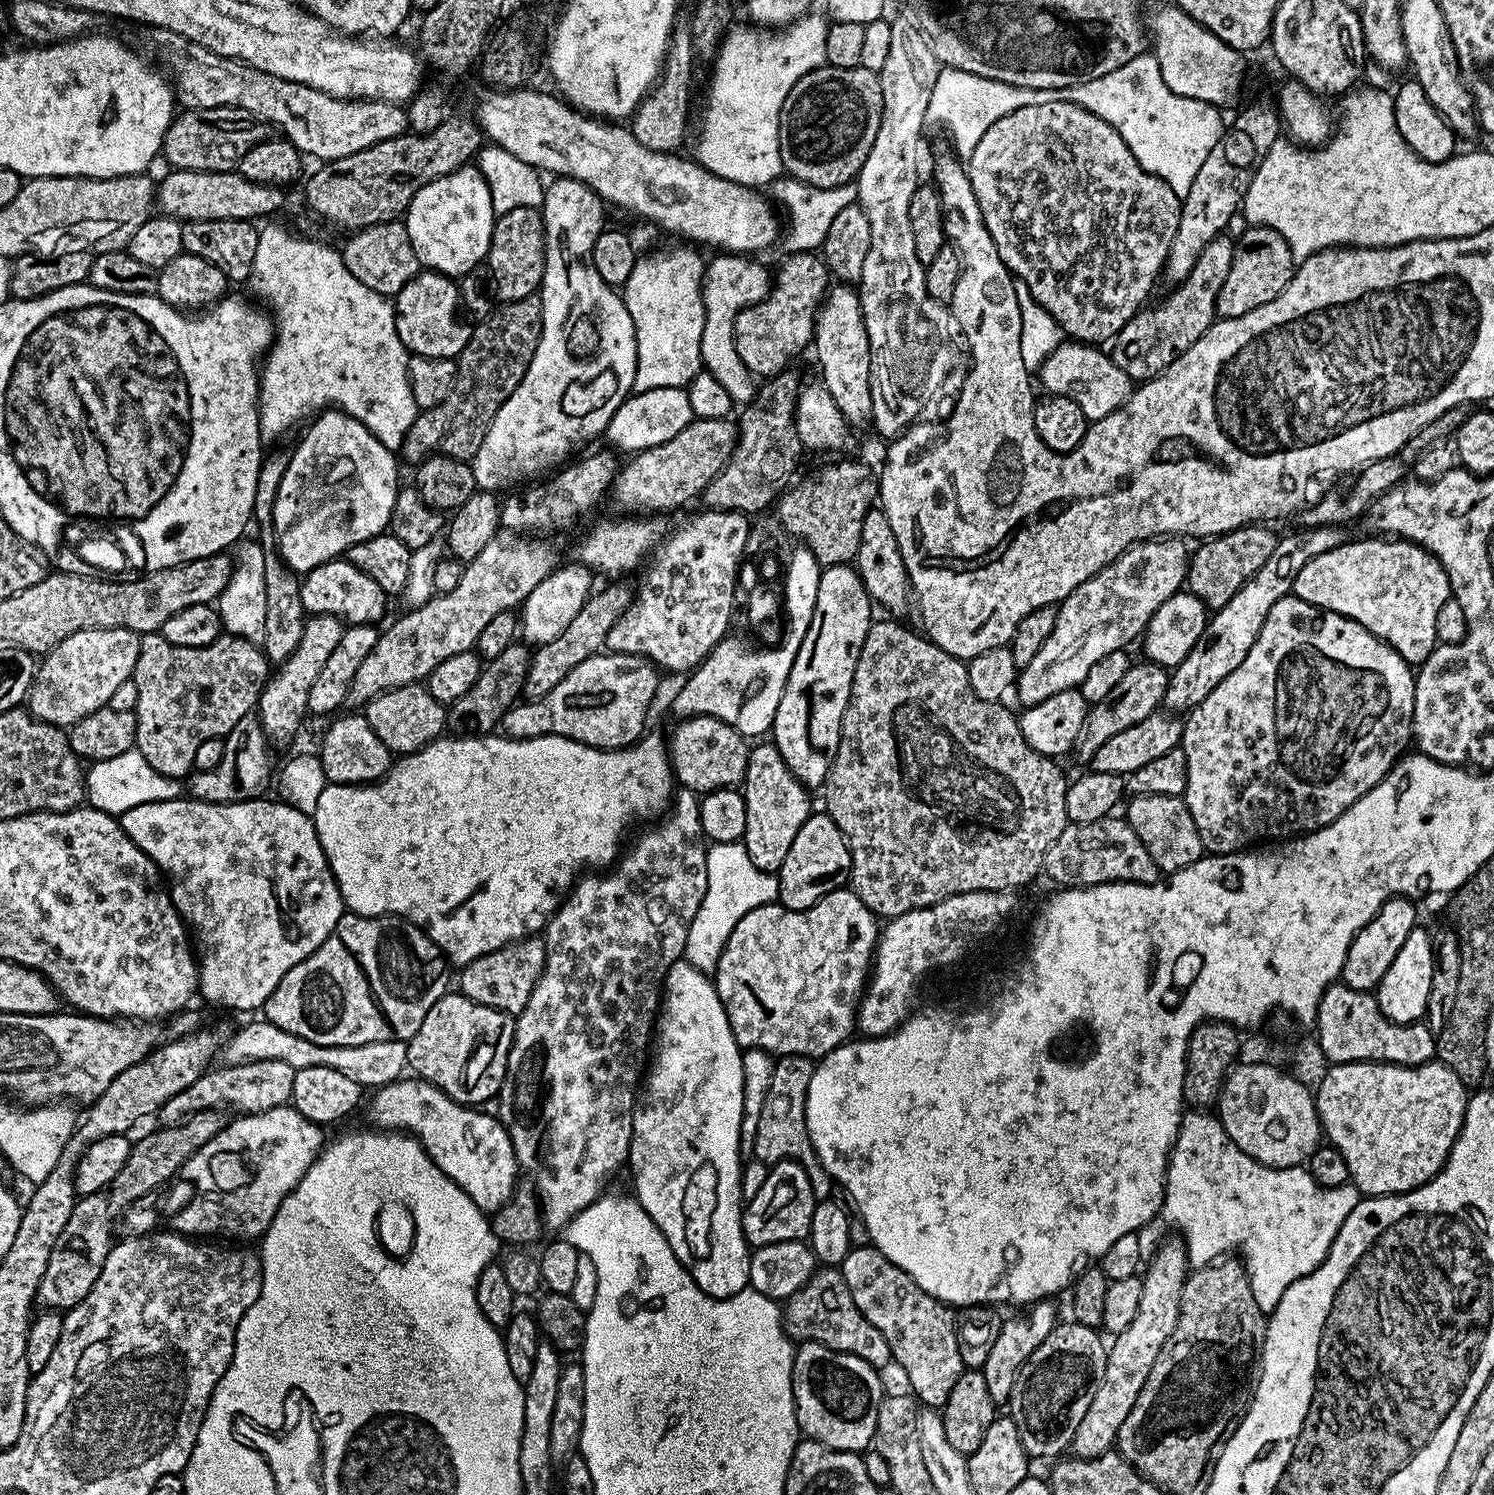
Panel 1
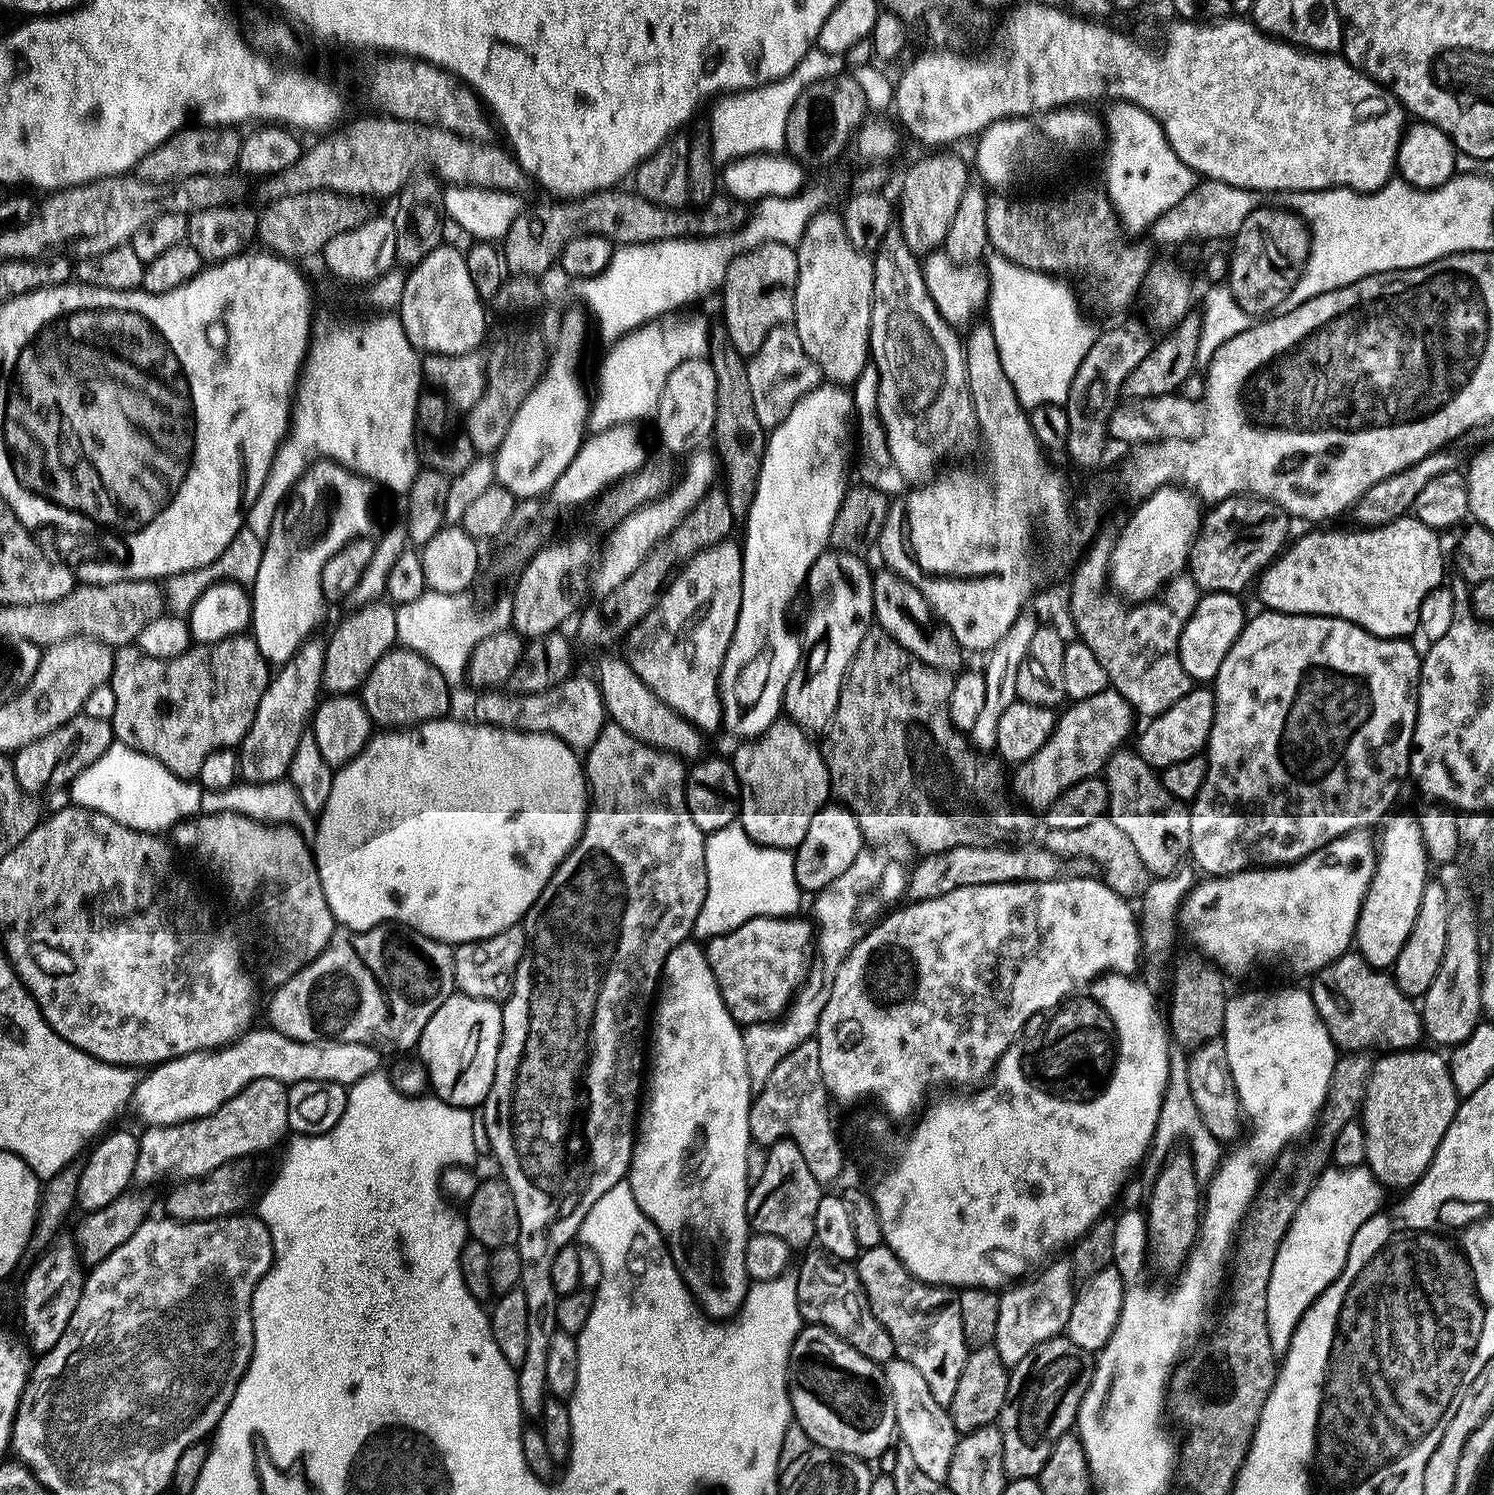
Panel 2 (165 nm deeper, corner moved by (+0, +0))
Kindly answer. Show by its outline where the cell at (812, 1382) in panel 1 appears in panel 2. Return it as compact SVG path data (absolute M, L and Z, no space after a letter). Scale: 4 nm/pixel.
M821 1324L801 1327L792 1349L788 1351L786 1387L795 1423L800 1424L804 1433L818 1446L832 1452L845 1452L865 1462L876 1462L887 1448L893 1447L896 1432L894 1398L890 1394L883 1367L863 1356L829 1328Z

